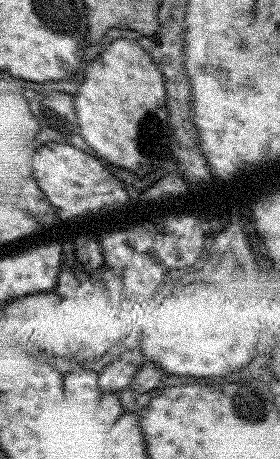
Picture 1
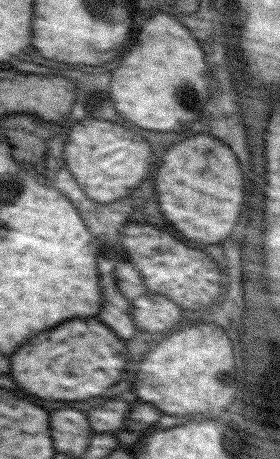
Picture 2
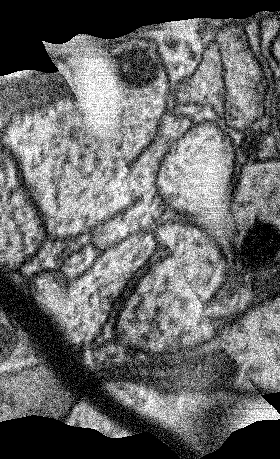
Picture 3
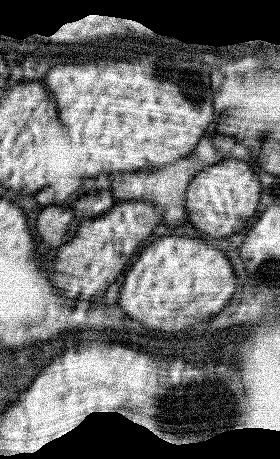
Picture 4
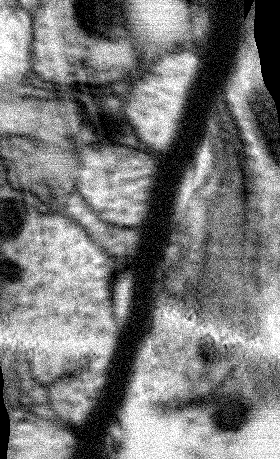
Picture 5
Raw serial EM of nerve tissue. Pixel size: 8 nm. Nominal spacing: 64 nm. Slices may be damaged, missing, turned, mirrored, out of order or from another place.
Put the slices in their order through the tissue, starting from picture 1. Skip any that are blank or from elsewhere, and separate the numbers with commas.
1, 3, 4, 2, 5

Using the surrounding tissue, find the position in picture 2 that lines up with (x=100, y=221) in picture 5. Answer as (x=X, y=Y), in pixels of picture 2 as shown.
(x=85, y=198)

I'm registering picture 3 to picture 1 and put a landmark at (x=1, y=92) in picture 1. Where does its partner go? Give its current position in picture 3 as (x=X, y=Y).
(x=262, y=94)

